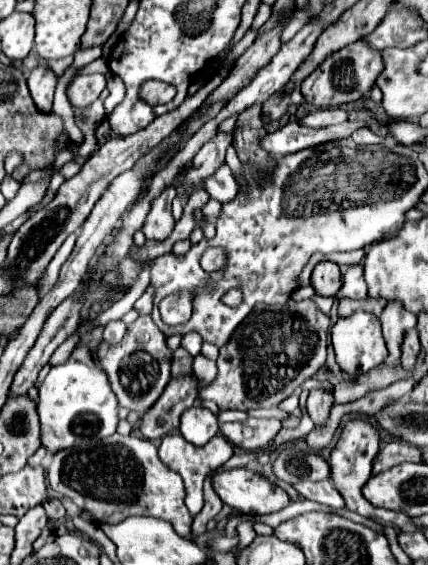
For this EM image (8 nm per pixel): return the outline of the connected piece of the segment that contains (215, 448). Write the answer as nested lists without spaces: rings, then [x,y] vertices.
[[[173,432],[173,434],[167,434],[167,436],[163,436],[163,440],[161,440],[161,444],[159,444],[159,458],[161,458],[161,462],[167,466],[167,468],[171,468],[173,472],[177,472],[181,478],[183,478],[183,482],[185,482],[185,490],[187,490],[187,498],[185,498],[185,504],[187,504],[187,508],[189,508],[189,512],[193,512],[193,514],[197,514],[199,510],[201,510],[201,506],[203,506],[203,480],[205,480],[205,476],[213,470],[213,468],[219,468],[219,466],[223,466],[229,458],[231,458],[231,454],[233,454],[233,444],[231,442],[227,442],[223,436],[213,436],[205,446],[193,446],[193,444],[189,444],[189,442],[185,442],[185,438],[181,438],[181,434],[179,432]]]

